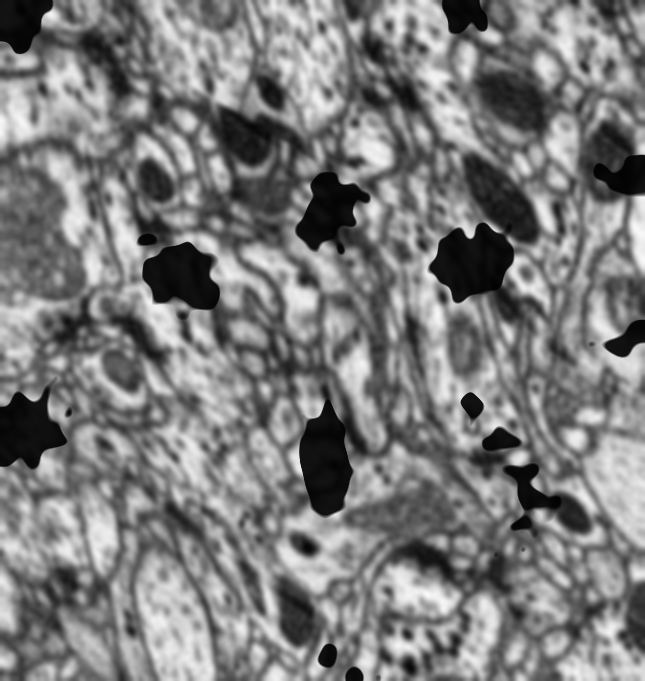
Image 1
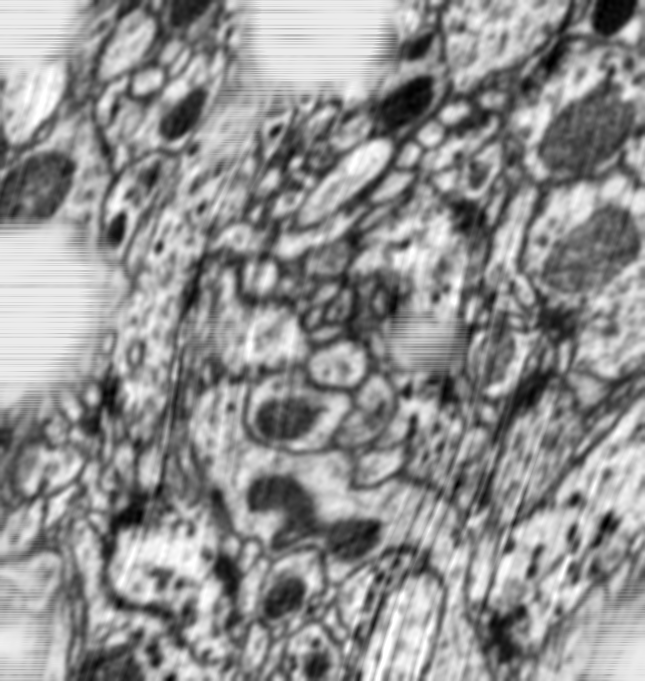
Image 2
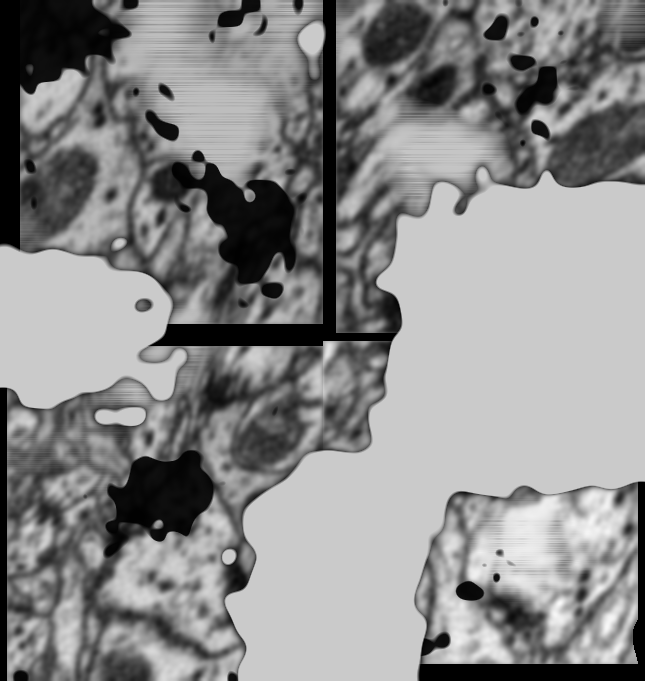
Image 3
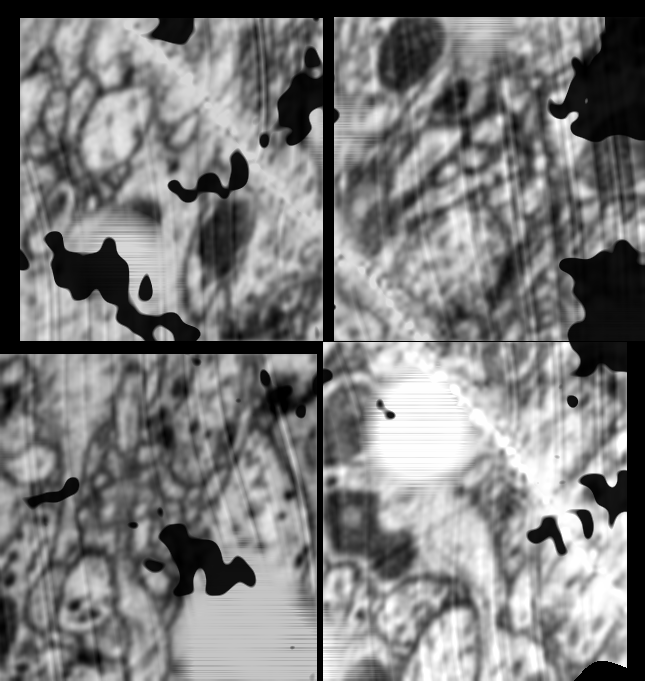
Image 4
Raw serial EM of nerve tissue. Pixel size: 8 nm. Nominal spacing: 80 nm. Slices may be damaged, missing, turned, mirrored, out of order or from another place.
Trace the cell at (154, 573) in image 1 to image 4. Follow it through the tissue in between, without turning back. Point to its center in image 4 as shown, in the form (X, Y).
(440, 674)

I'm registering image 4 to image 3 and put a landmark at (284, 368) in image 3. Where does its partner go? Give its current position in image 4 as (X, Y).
(347, 363)

